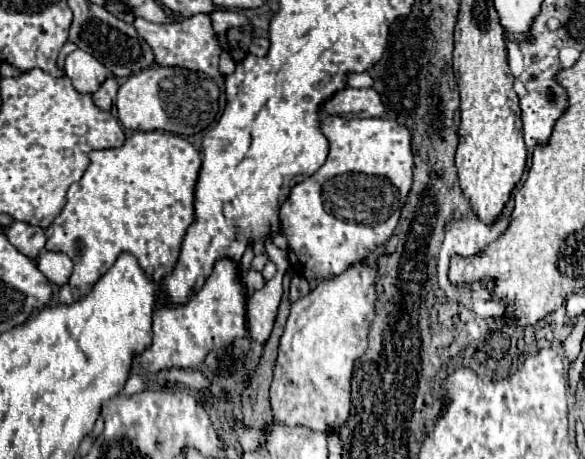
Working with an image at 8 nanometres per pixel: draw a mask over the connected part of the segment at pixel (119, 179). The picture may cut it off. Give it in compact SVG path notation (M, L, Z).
M136 131L122 147L90 151L90 165L84 177L68 189L68 201L54 223L48 227L46 251L64 253L72 259L74 269L70 275L70 289L74 299L90 293L94 283L114 265L116 257L124 251L132 253L140 267L146 269L150 279L162 279L172 273L186 227L194 221L194 185L200 169L200 155L180 135L166 131Z

